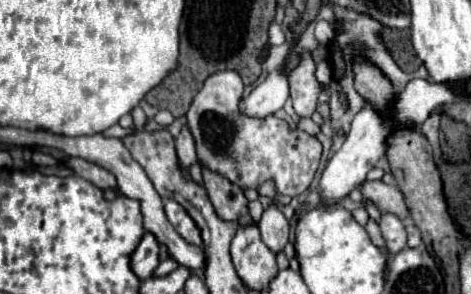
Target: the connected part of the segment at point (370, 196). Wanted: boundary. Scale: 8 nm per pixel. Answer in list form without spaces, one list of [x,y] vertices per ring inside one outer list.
[[[365,180],[361,186],[359,186],[361,194],[365,200],[371,200],[381,212],[391,212],[395,216],[399,216],[401,220],[407,216],[407,206],[403,202],[403,194],[395,188],[395,186],[389,186],[385,184],[383,180]]]

